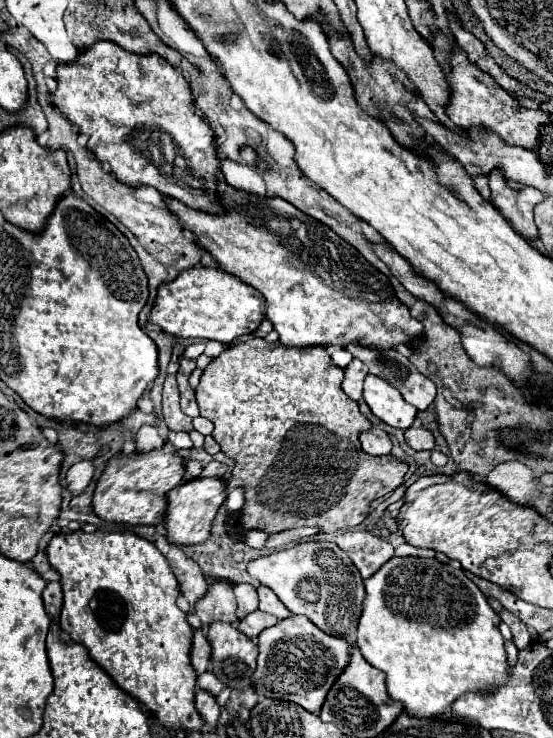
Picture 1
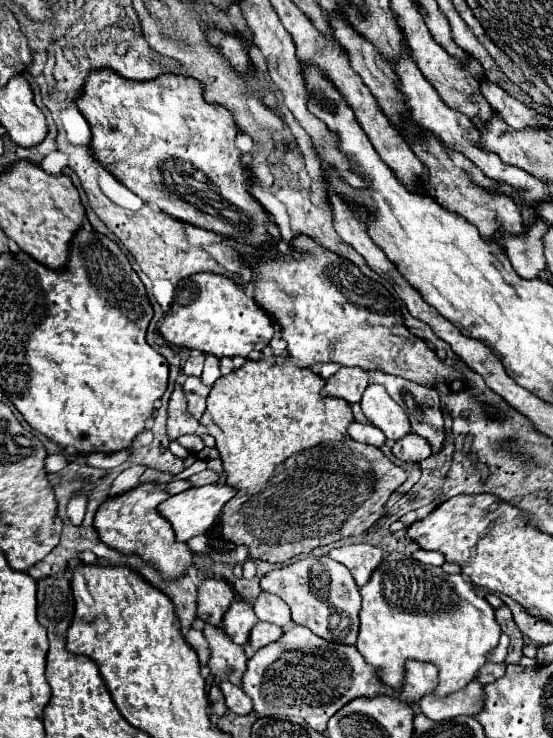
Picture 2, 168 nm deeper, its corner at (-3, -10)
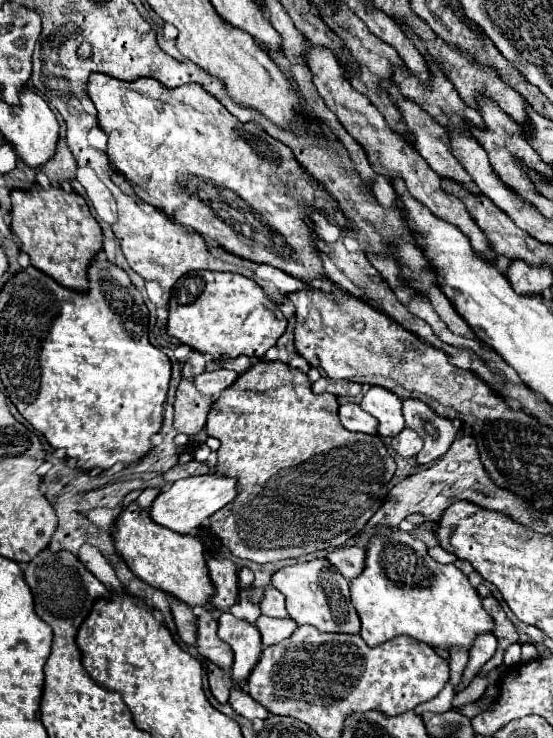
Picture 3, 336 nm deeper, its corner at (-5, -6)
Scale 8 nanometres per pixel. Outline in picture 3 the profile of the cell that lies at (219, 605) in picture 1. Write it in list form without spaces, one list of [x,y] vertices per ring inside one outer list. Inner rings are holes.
[[[210,558],[208,560],[210,578],[214,582],[216,594],[212,596],[212,604],[218,612],[226,612],[230,606],[238,602],[238,568],[228,558]]]

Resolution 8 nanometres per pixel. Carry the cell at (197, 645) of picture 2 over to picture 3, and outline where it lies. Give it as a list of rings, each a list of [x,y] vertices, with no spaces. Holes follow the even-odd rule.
[[[172,600],[170,606],[172,606],[172,616],[174,616],[174,624],[176,624],[176,630],[178,630],[180,640],[184,644],[192,646],[196,642],[196,616],[180,600]]]

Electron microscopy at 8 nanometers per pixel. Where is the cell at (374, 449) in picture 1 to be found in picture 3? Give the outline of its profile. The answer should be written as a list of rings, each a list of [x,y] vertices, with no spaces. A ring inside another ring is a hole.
[[[342,404],[338,410],[340,422],[350,432],[362,432],[362,434],[376,434],[376,418],[366,414],[358,404]]]

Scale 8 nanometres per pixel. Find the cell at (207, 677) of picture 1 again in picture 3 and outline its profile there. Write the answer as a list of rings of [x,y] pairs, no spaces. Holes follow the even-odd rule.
[[[234,688],[232,690],[232,694],[230,694],[230,704],[232,704],[232,708],[240,714],[240,716],[244,716],[244,718],[248,718],[248,720],[254,720],[254,718],[266,718],[266,716],[270,716],[262,706],[258,706],[258,702],[254,702],[244,690],[240,690],[240,688]]]

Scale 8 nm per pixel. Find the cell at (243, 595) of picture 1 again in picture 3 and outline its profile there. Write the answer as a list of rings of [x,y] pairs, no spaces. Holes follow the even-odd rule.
[[[224,612],[218,620],[218,636],[226,644],[230,644],[234,652],[234,664],[232,664],[232,682],[236,688],[246,690],[246,678],[250,678],[250,670],[258,664],[258,658],[262,658],[262,640],[258,634],[258,628],[234,618],[232,614]]]

